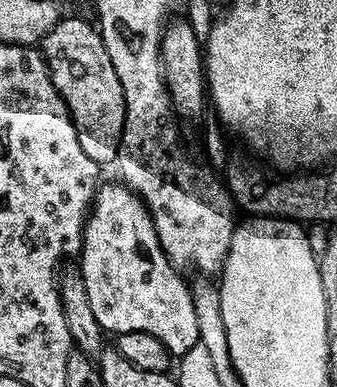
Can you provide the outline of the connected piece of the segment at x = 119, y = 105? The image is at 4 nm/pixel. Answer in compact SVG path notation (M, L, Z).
M79 16L60 18L57 26L41 42L43 61L51 75L51 81L63 99L62 105L71 115L71 121L81 142L81 150L100 166L114 161L119 155L119 143L125 126L125 94L121 90L121 78L109 62L105 42L98 27Z

